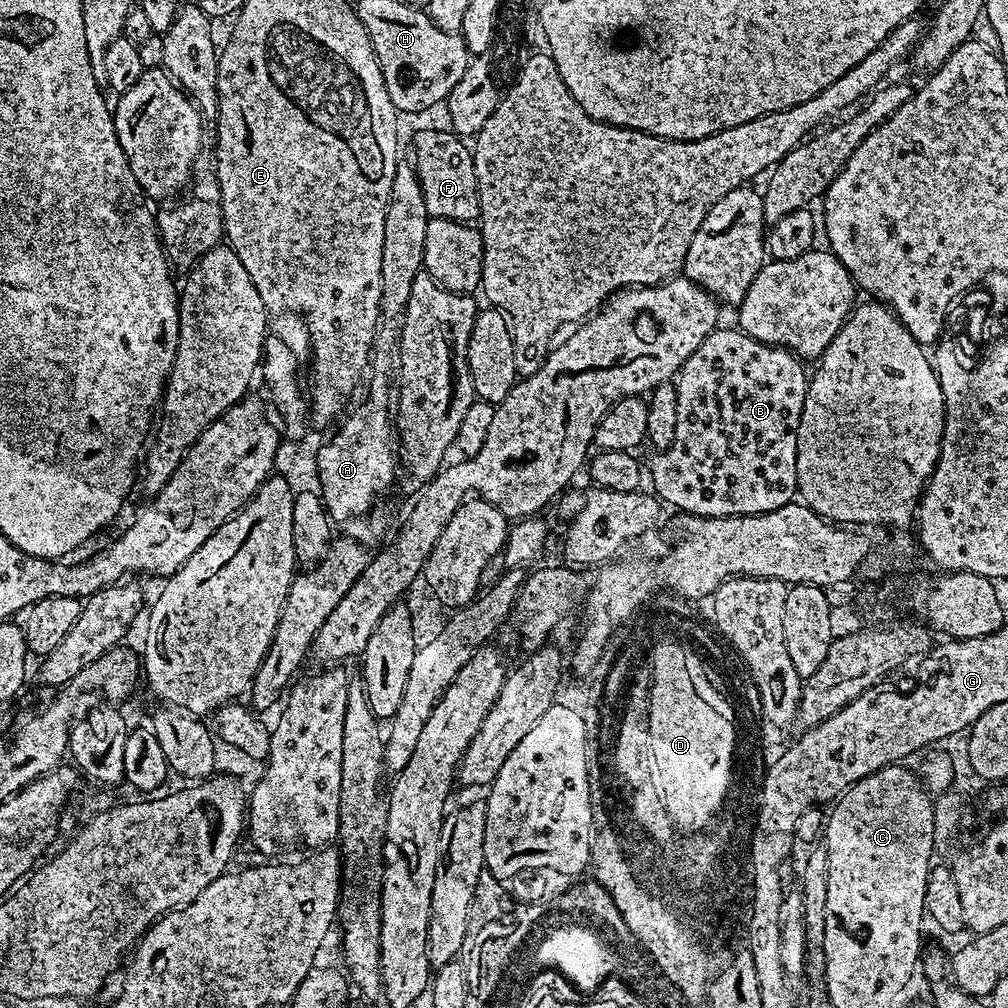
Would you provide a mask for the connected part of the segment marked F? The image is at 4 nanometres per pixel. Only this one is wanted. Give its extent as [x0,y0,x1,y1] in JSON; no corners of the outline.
[414,128,480,224]

